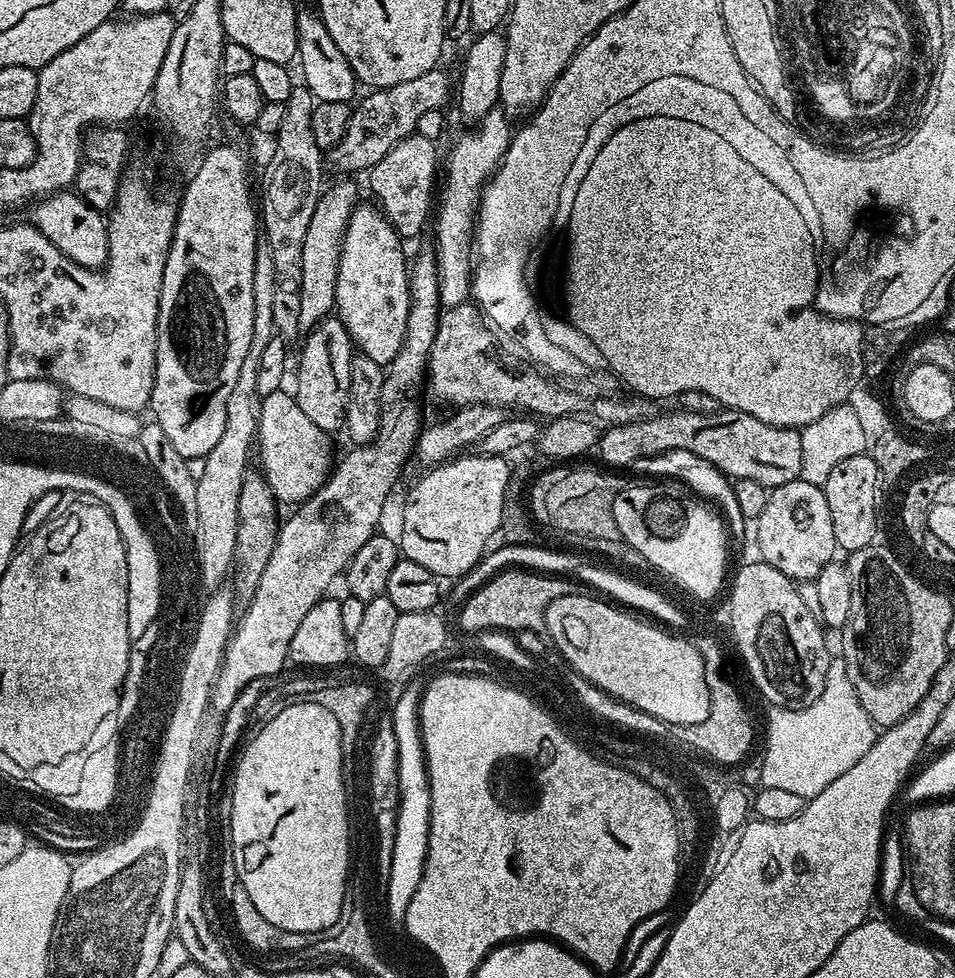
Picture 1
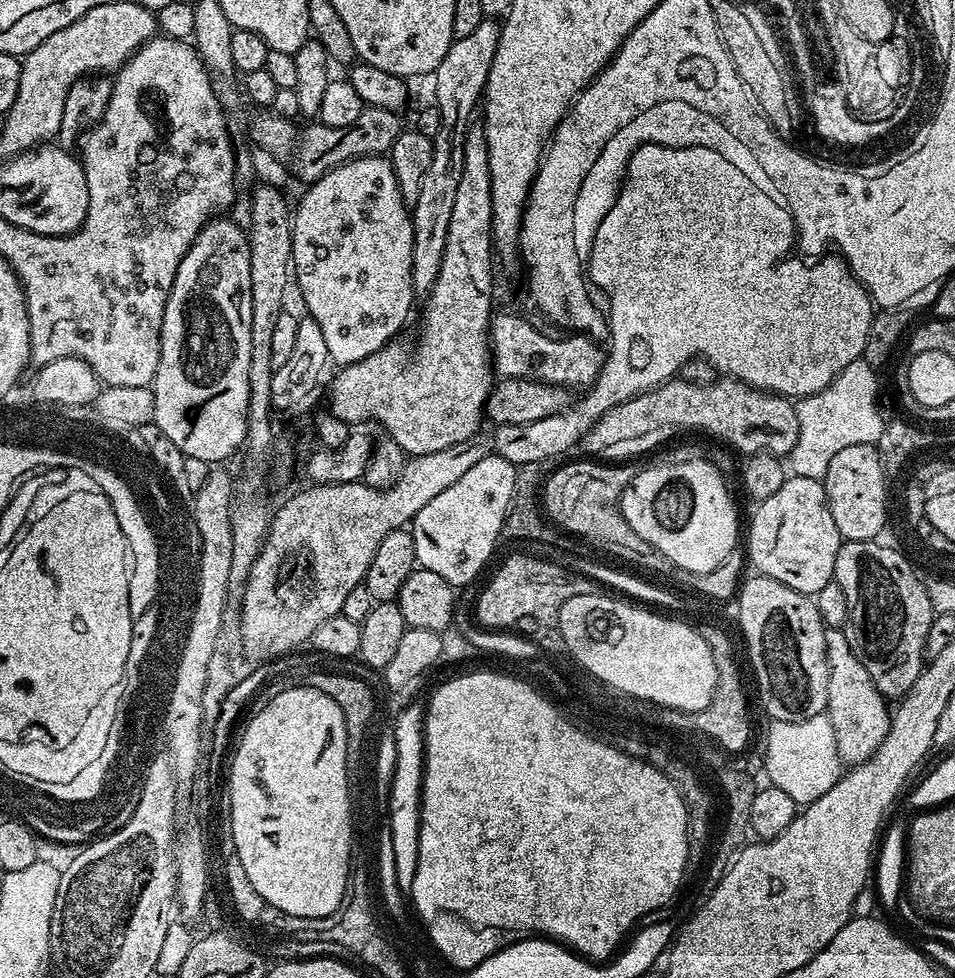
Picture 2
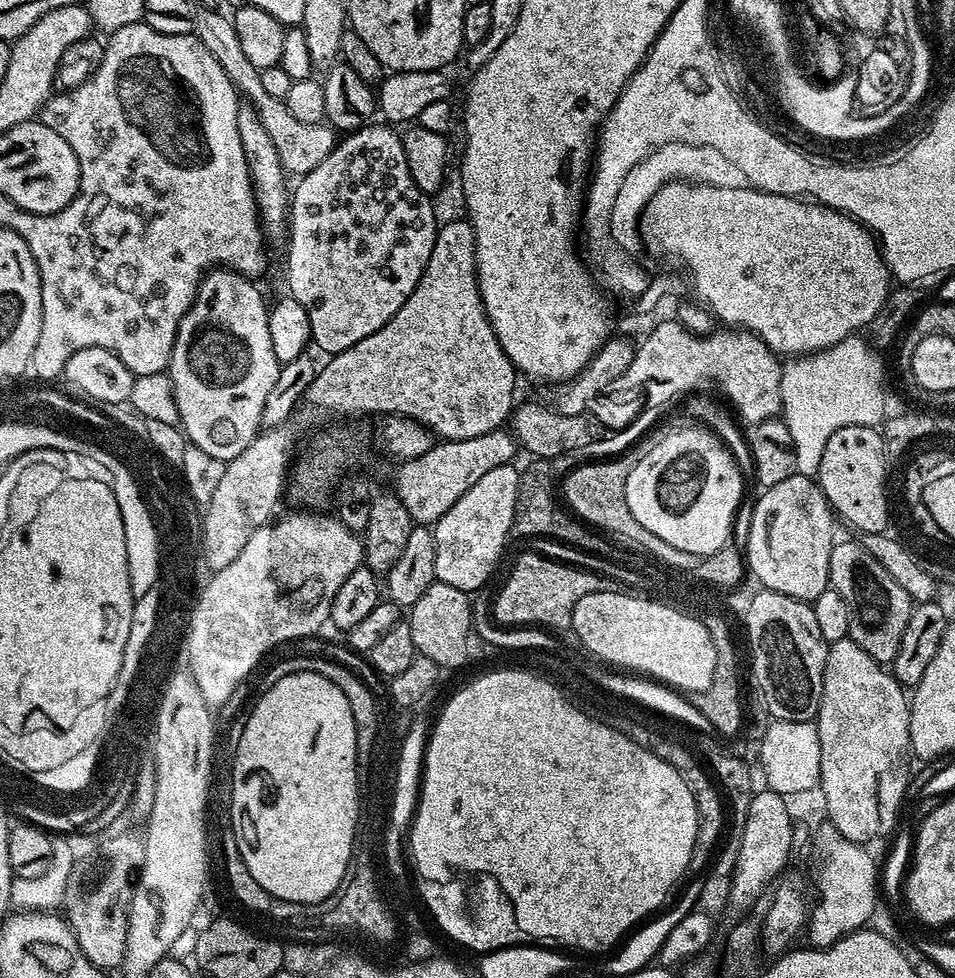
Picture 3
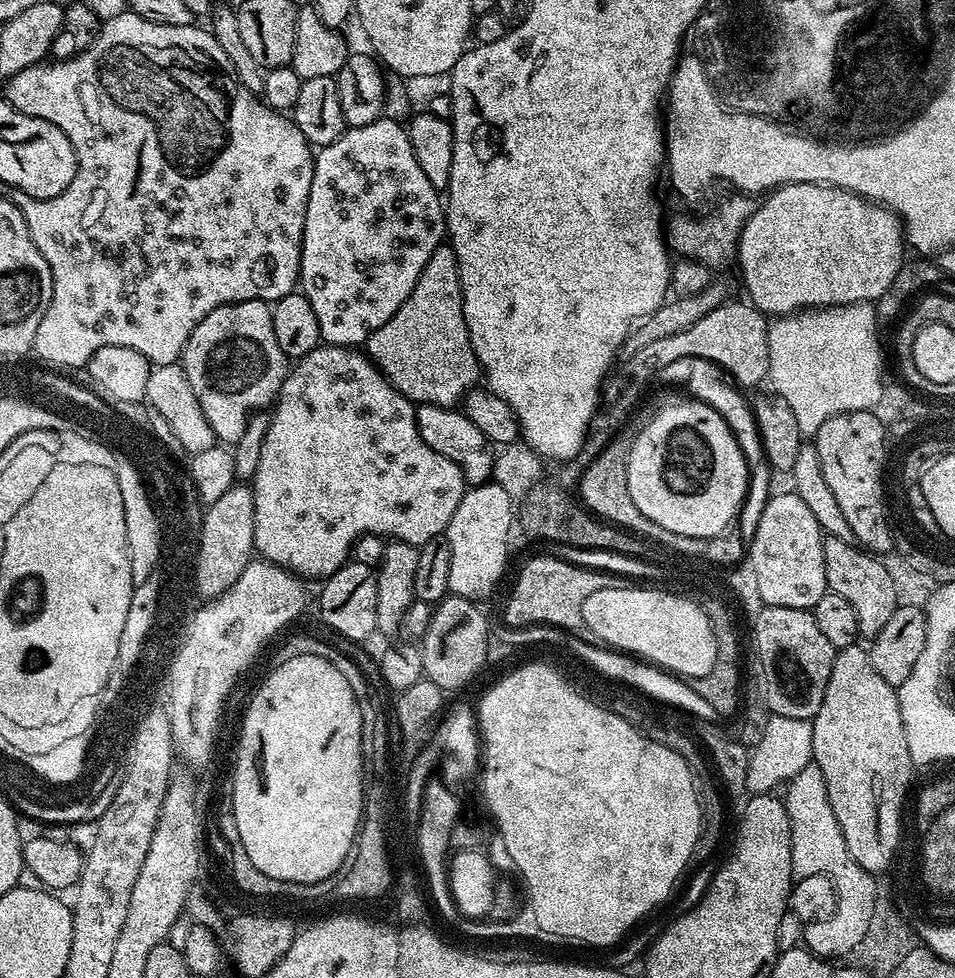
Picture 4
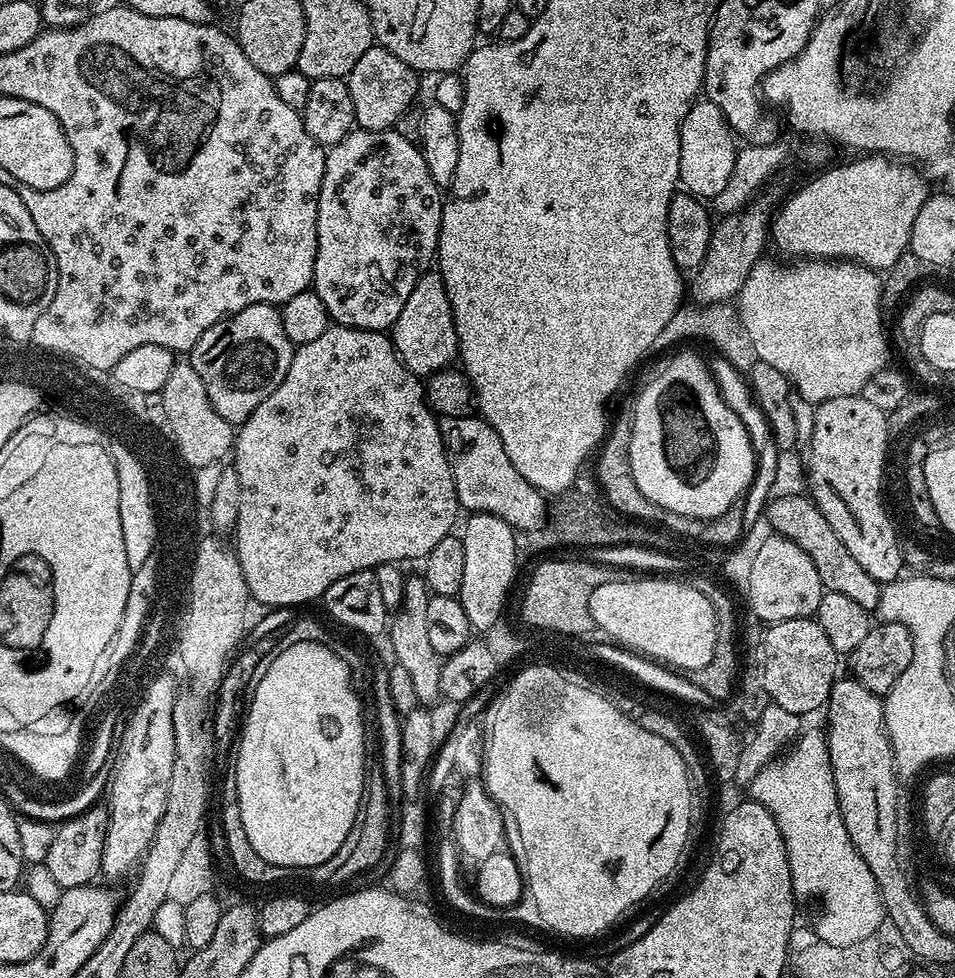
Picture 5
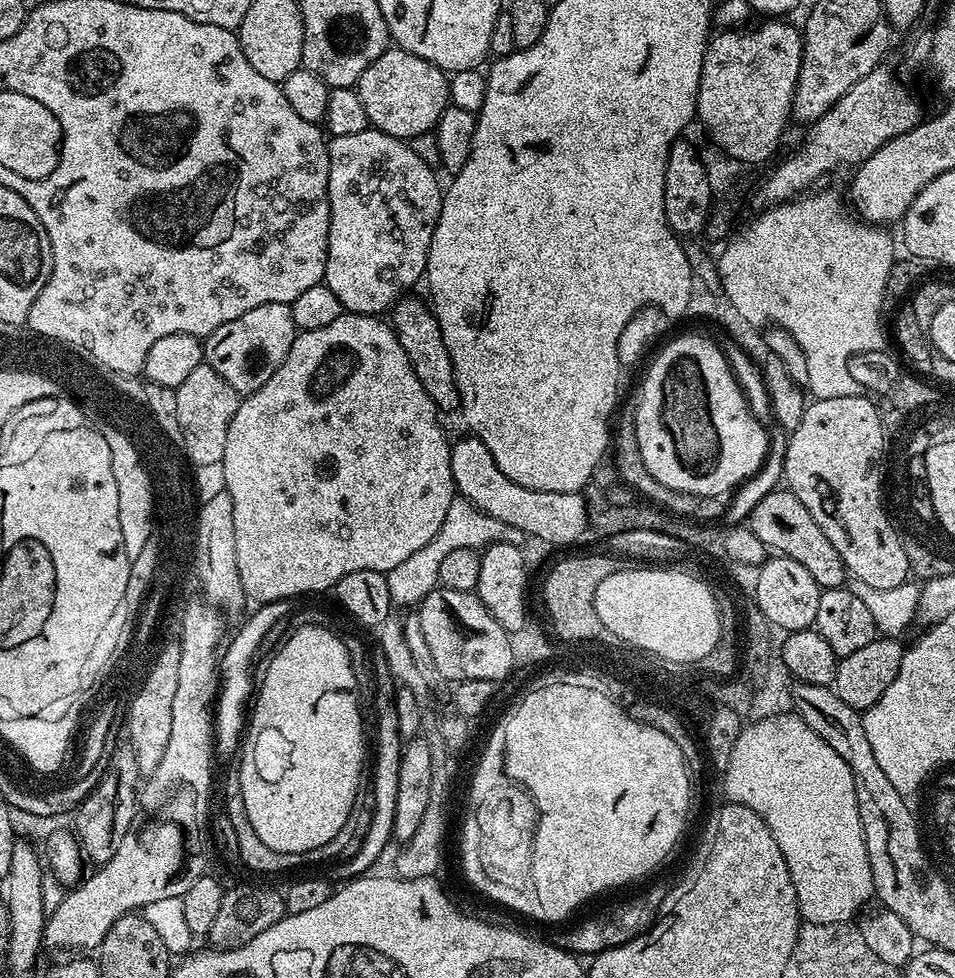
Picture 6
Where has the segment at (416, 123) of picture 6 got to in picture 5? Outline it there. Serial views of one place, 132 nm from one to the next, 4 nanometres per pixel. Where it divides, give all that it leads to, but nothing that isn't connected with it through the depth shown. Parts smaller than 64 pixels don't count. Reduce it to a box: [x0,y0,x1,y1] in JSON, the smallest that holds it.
[346,46,418,132]

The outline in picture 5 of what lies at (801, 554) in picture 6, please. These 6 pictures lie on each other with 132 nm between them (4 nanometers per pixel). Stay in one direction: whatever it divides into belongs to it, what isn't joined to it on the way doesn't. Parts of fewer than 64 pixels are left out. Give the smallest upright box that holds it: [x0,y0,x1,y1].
[766,495,881,614]

